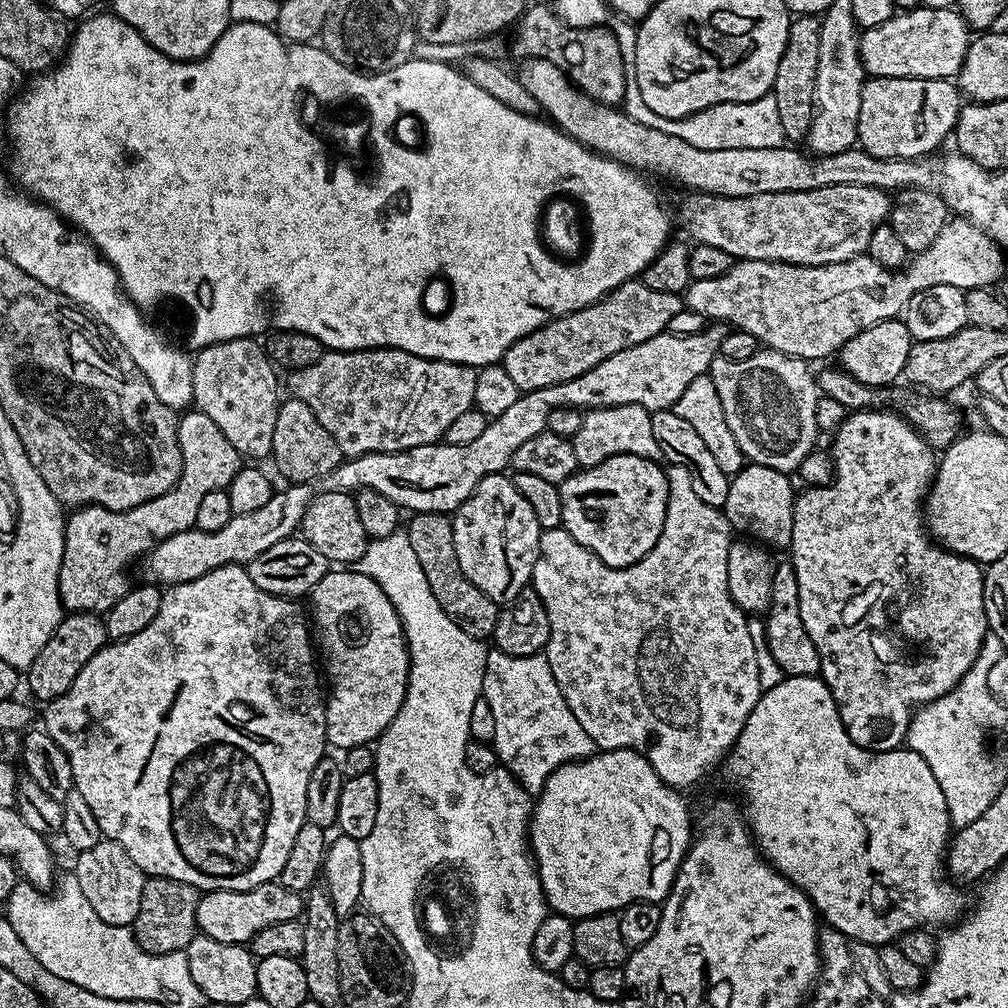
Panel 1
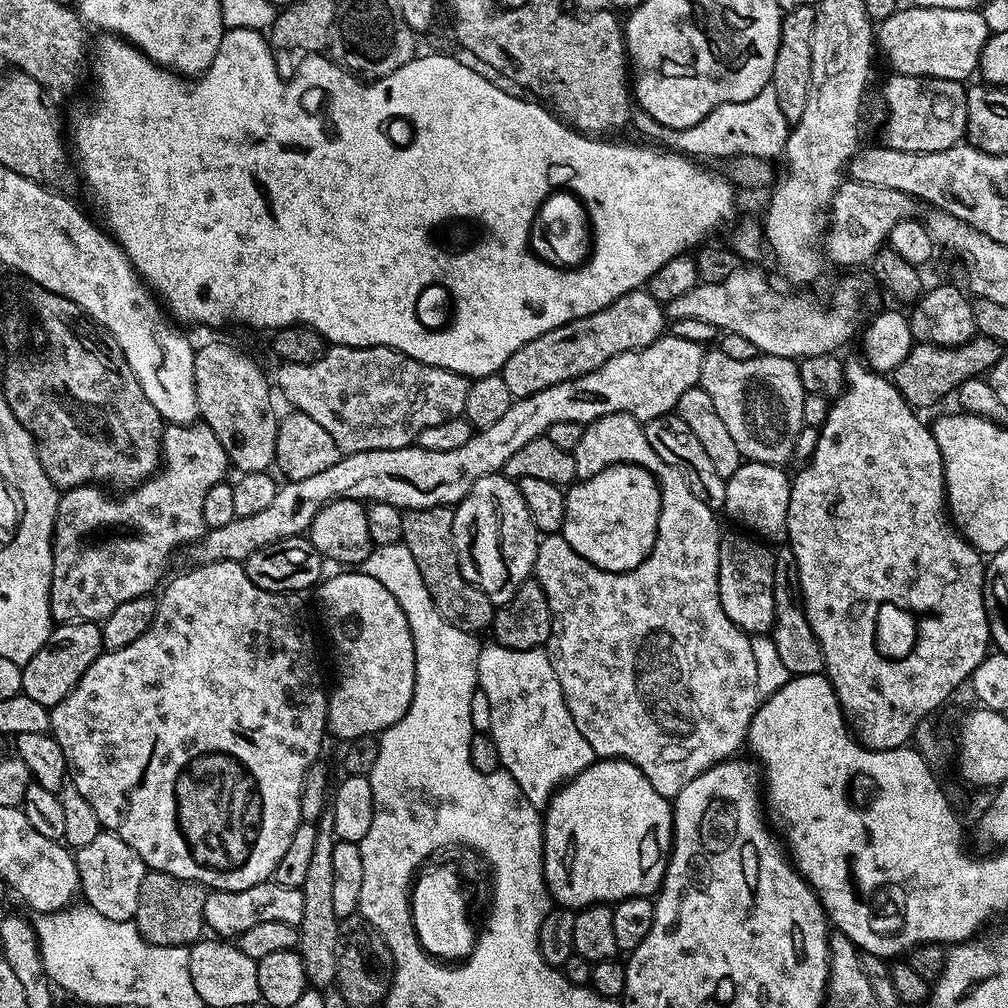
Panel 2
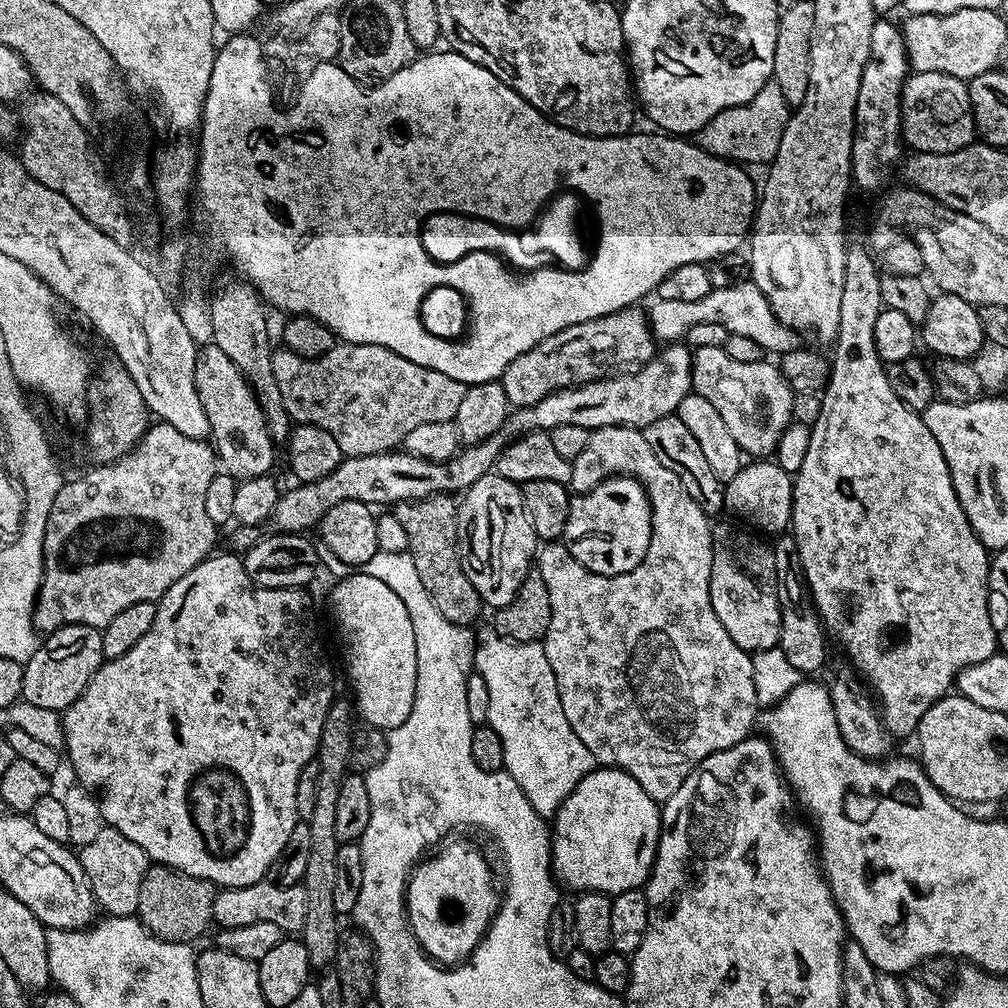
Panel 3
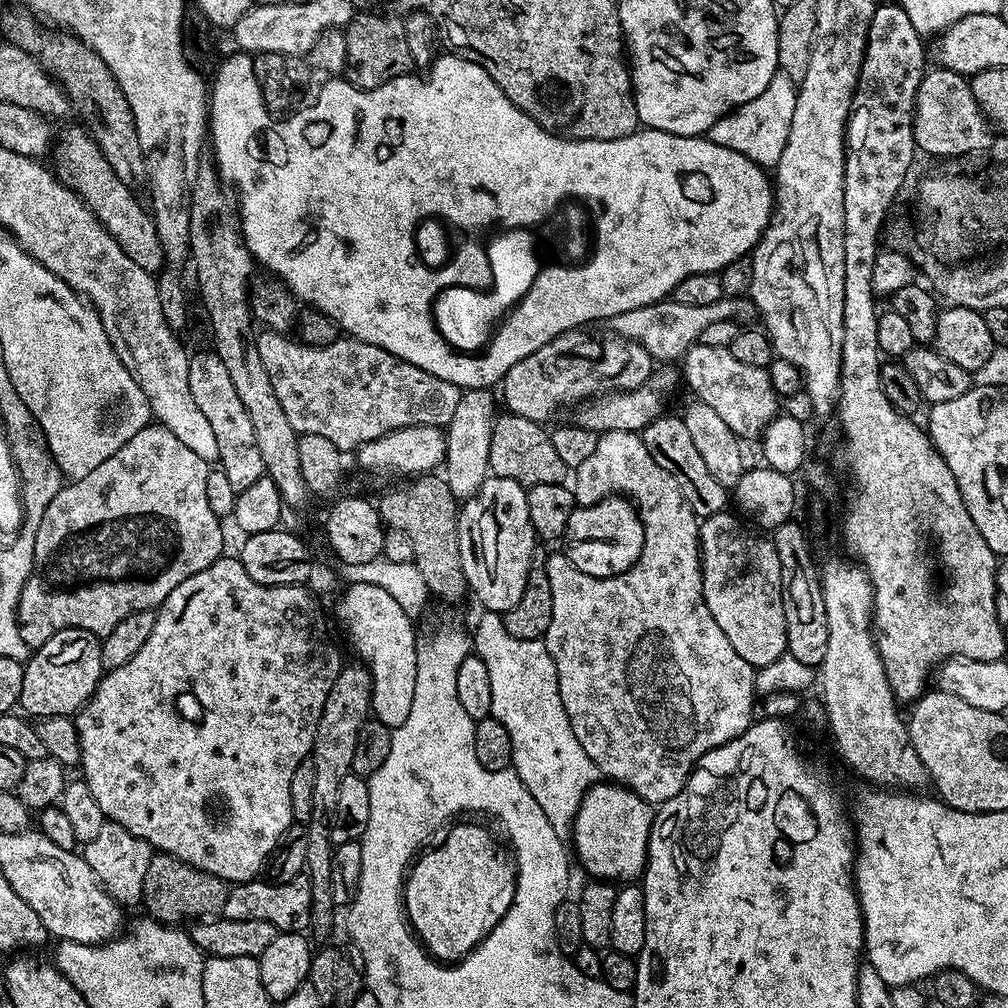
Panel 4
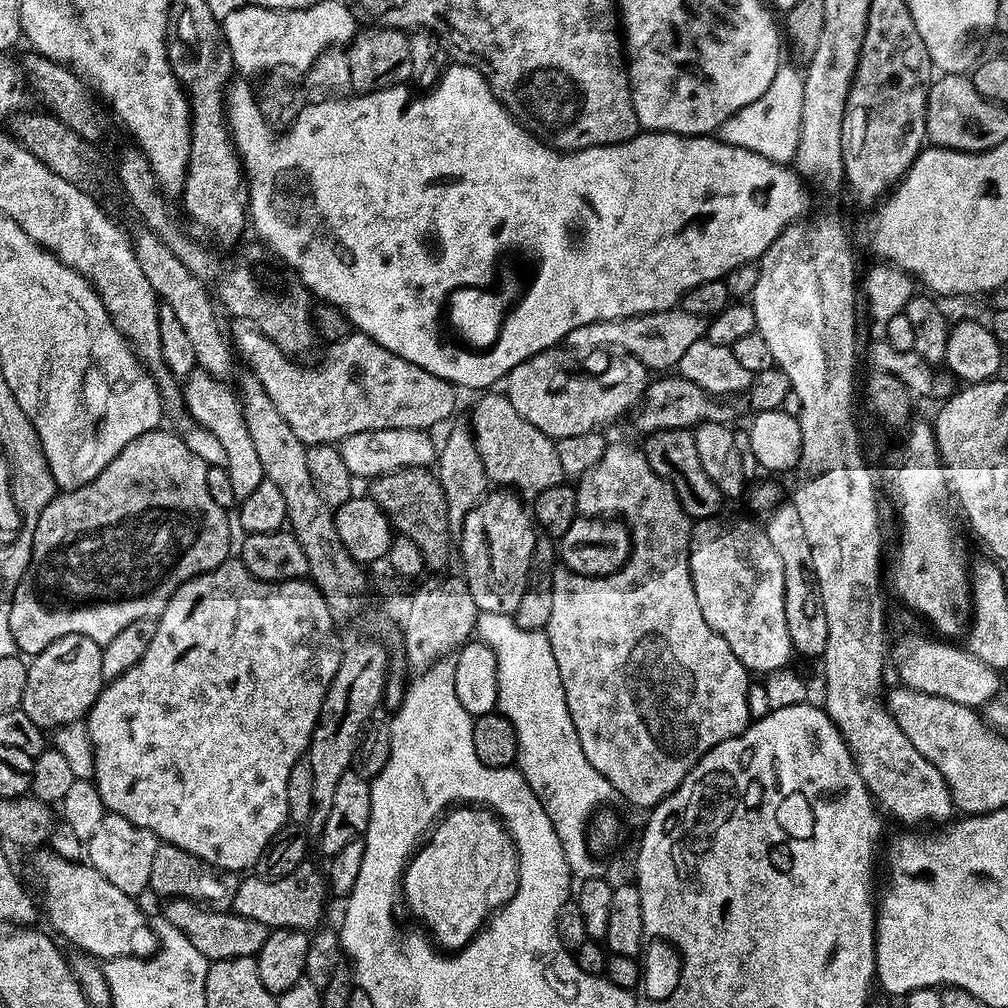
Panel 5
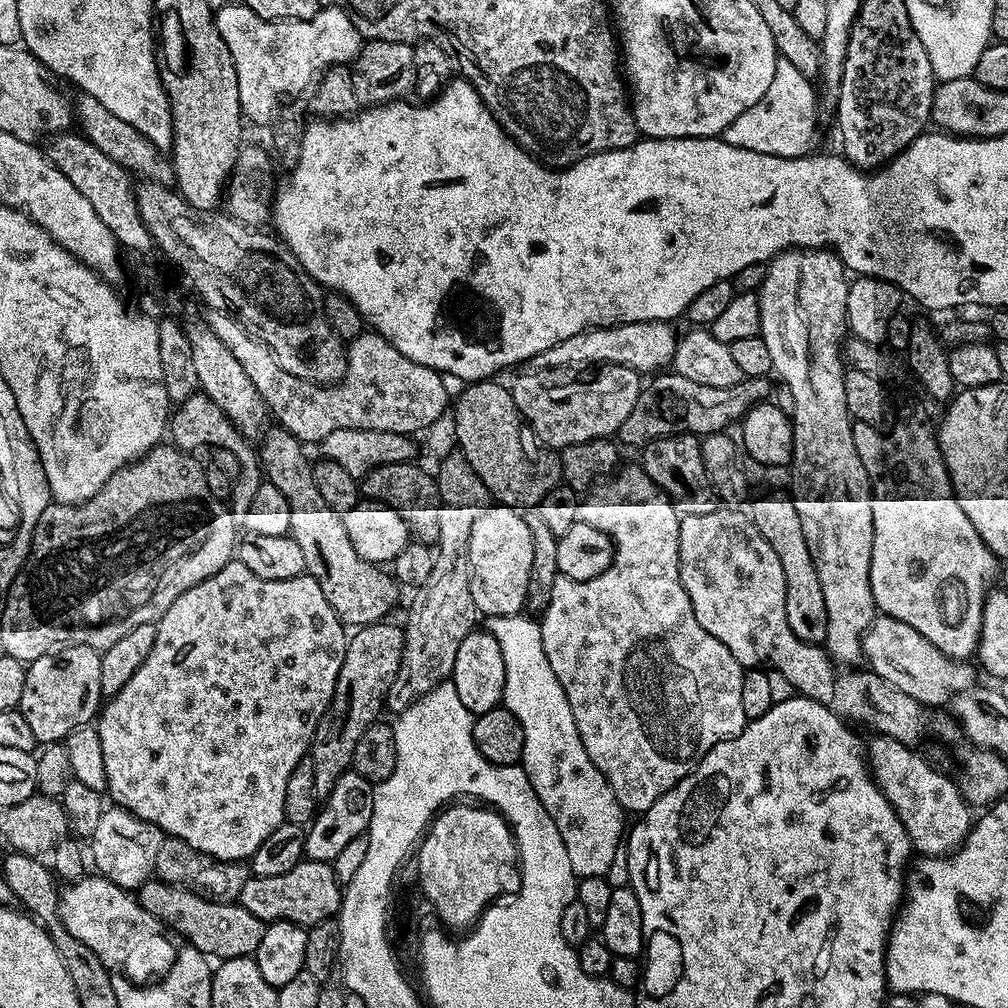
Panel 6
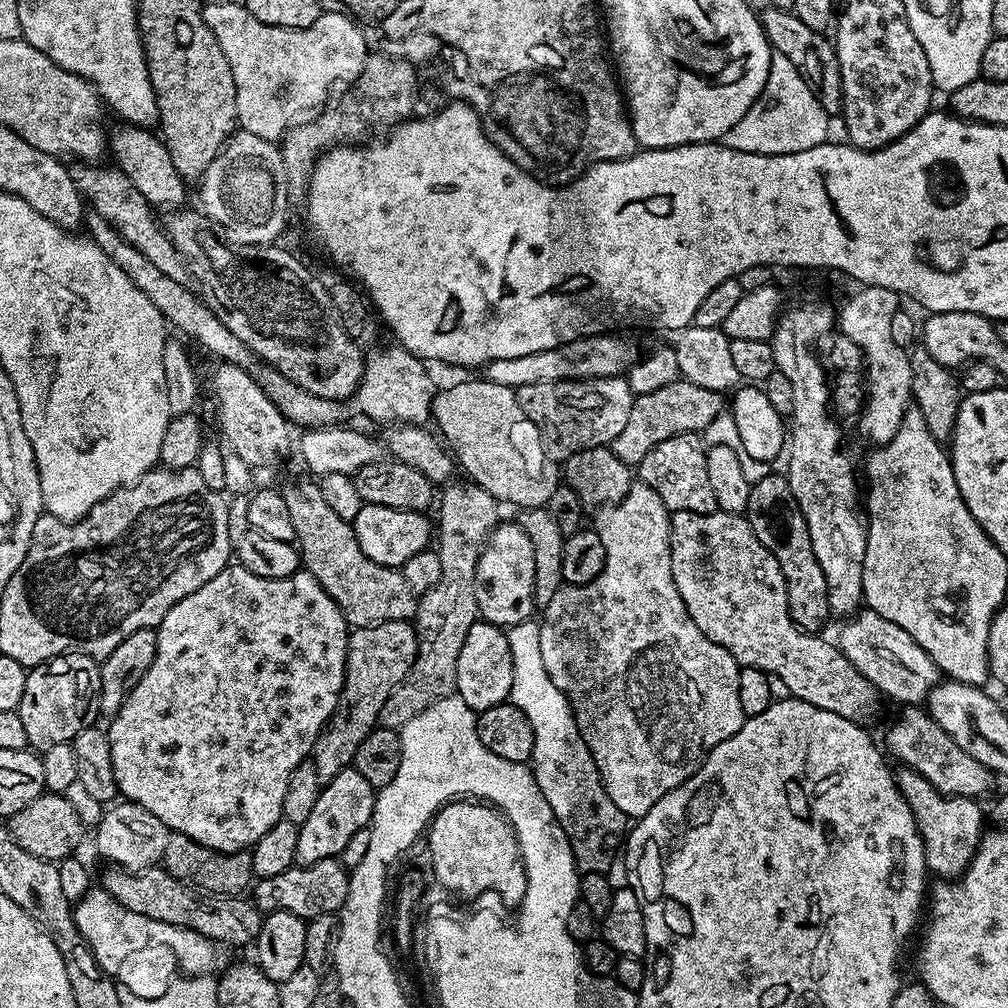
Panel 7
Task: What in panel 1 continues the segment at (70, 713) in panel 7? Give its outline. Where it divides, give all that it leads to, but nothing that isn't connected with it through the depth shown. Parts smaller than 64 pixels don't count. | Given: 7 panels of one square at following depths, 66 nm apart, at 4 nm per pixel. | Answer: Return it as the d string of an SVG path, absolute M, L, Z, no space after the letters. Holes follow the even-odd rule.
M73 612L65 615L60 625L54 630L50 642L38 650L38 658L26 670L26 688L33 692L41 702L47 702L66 694L78 678L78 670L98 654L98 650L109 643L108 631L104 628L103 619L91 612Z

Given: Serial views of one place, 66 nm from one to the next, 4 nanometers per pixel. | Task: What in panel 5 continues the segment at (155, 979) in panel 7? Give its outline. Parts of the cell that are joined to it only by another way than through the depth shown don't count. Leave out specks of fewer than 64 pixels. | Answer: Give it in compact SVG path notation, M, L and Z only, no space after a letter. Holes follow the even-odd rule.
M40 850L33 856L36 857L32 860L32 872L44 895L42 912L48 915L53 928L51 931L61 941L69 940L73 949L95 956L100 962L123 956L147 958L156 951L156 933L149 917L144 917L143 910L136 905L139 903L133 897L122 894L118 886L106 882L106 878L102 878L91 864L67 860L51 850Z

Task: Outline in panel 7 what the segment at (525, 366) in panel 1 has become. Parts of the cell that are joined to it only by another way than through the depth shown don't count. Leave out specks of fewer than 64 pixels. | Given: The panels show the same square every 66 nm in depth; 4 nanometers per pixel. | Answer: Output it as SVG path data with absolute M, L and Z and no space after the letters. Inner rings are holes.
M619 375L597 380L574 380L568 383L562 380L530 382L530 386L516 389L516 397L523 419L527 423L529 420L536 427L545 454L552 460L563 462L569 460L576 451L611 445L612 440L618 438L618 433L626 427L626 418L630 418L630 406L634 393L627 379L623 375Z

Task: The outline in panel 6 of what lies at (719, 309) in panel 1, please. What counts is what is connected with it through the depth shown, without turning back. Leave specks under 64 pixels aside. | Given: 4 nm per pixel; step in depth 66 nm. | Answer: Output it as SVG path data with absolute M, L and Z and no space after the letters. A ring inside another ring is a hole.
M667 320L612 324L609 328L587 328L584 332L574 334L574 338L566 338L566 342L558 342L558 346L550 346L550 350L538 354L530 364L533 369L561 370L576 368L579 364L596 364L595 366L617 364L632 368L641 374L656 374L671 365L676 353L678 332L672 328L675 327Z

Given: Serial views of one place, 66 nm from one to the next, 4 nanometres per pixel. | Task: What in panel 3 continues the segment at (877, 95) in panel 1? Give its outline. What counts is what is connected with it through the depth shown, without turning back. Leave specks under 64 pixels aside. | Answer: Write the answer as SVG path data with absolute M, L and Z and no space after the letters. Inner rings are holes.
M912 72L900 95L902 140L912 152L953 152L977 139L968 85L950 74Z

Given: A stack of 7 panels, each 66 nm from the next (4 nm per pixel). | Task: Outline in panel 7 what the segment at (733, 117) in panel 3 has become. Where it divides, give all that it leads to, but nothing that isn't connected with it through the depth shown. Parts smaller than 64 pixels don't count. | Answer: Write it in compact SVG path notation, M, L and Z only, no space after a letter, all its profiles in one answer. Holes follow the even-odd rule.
M773 55L770 74L766 78L762 94L750 106L750 110L746 110L746 114L742 114L737 124L724 135L723 143L729 148L750 154L794 154L825 143L829 139L828 123L828 112L822 110L818 98L814 98L802 74L794 70L794 65L787 58Z

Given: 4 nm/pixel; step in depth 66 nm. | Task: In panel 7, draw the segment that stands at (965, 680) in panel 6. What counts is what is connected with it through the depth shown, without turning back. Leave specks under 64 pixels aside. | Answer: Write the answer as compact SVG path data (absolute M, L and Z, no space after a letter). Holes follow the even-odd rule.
M861 610L847 621L840 632L838 647L844 657L880 691L881 697L897 700L897 705L923 705L932 687L941 683L940 667L914 642L902 626L886 622L886 618L871 610Z

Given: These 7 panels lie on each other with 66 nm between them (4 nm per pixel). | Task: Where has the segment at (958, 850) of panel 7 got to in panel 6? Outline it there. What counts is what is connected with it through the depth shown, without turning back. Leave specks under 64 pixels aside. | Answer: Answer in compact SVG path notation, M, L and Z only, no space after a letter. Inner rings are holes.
M876 734L873 740L866 744L866 763L871 771L876 785L886 794L886 798L898 814L900 821L906 826L913 849L920 856L950 856L960 843L968 836L974 823L973 809L964 801L960 785L955 779L947 780L930 761L916 753L915 747L898 742L894 738Z

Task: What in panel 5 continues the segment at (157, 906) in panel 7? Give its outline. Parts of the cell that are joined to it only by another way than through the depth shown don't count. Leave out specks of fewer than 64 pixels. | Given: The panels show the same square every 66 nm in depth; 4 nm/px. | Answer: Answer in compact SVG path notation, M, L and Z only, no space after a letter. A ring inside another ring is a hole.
M168 900L162 909L162 915L170 926L182 930L190 943L198 949L208 961L229 960L230 958L256 957L262 950L262 942L266 942L269 929L262 922L254 922L254 918L242 918L237 912L213 912L192 900Z

